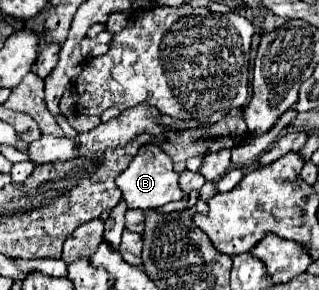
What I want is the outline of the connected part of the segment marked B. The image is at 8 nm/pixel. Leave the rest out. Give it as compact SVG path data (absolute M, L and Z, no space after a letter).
M147 145L147 149L153 151L151 161L143 161L141 155L135 155L129 167L115 179L117 187L123 191L123 201L129 209L157 209L183 197L183 191L179 187L179 173L173 171L171 157L159 145Z

